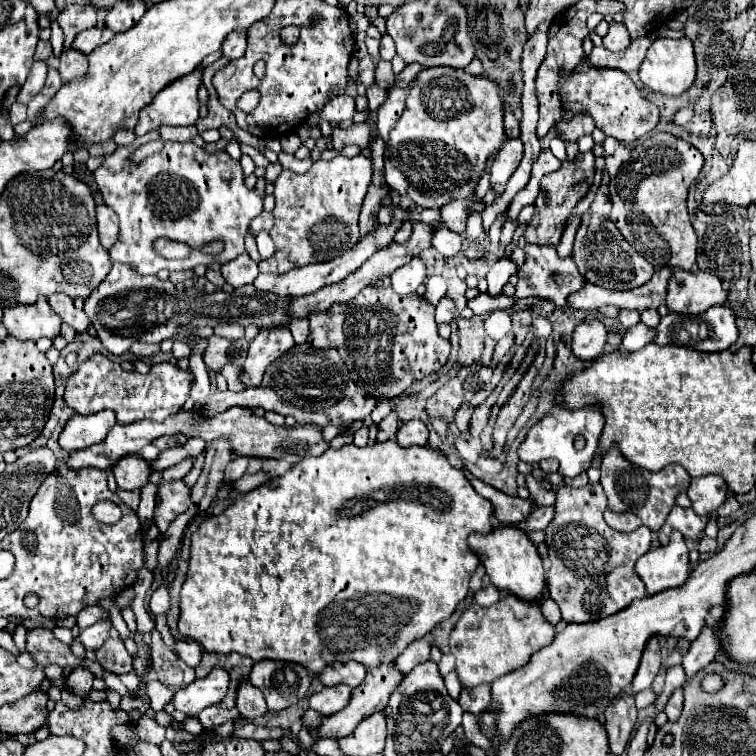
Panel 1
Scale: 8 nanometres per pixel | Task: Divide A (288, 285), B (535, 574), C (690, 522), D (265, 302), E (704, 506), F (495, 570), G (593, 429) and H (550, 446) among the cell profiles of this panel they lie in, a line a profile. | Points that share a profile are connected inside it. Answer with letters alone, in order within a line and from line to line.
A
B F
C
D
E
G H

